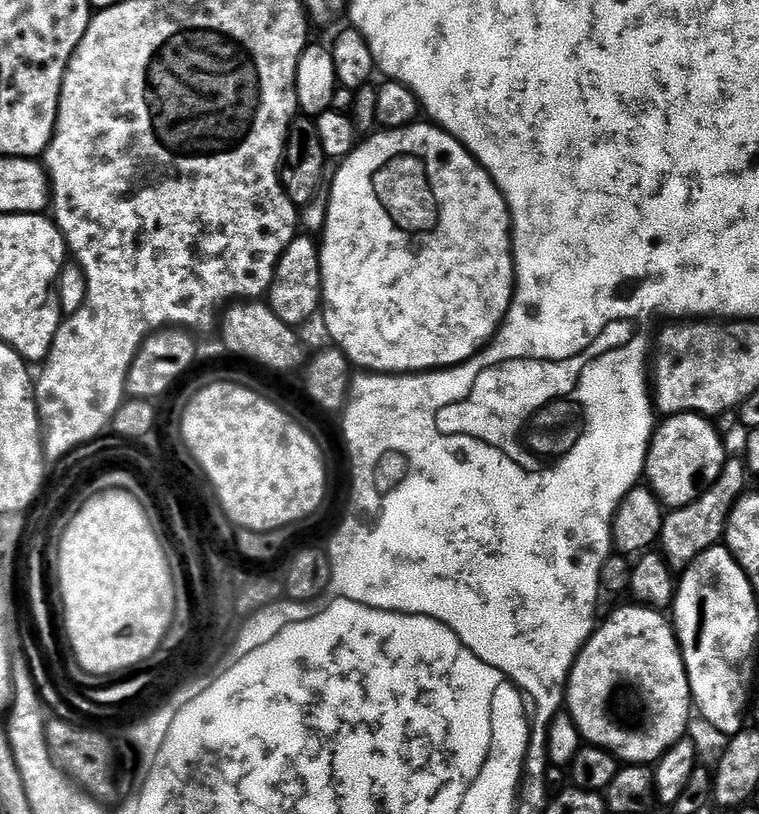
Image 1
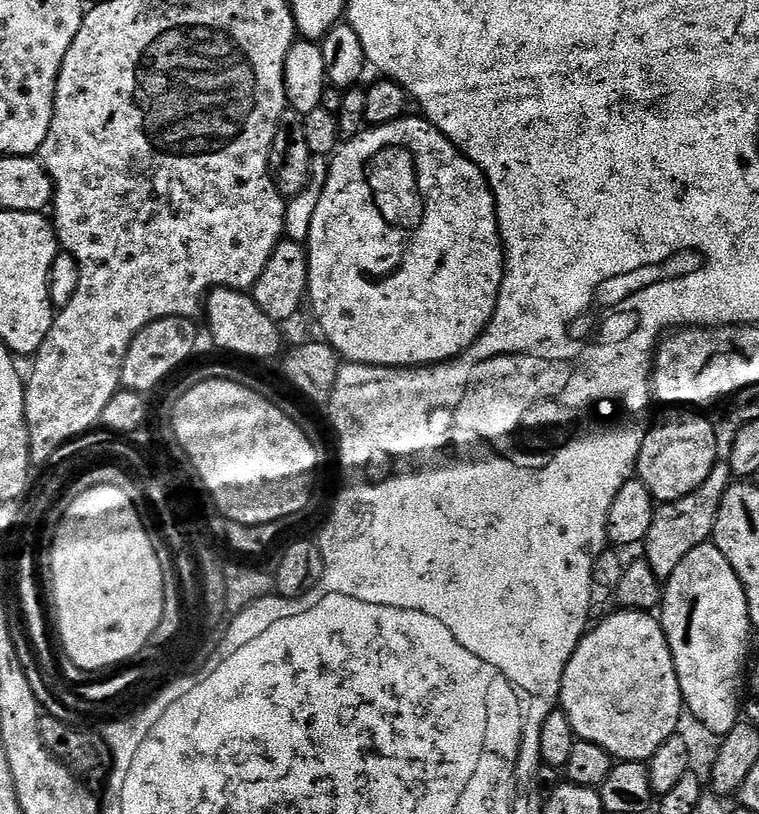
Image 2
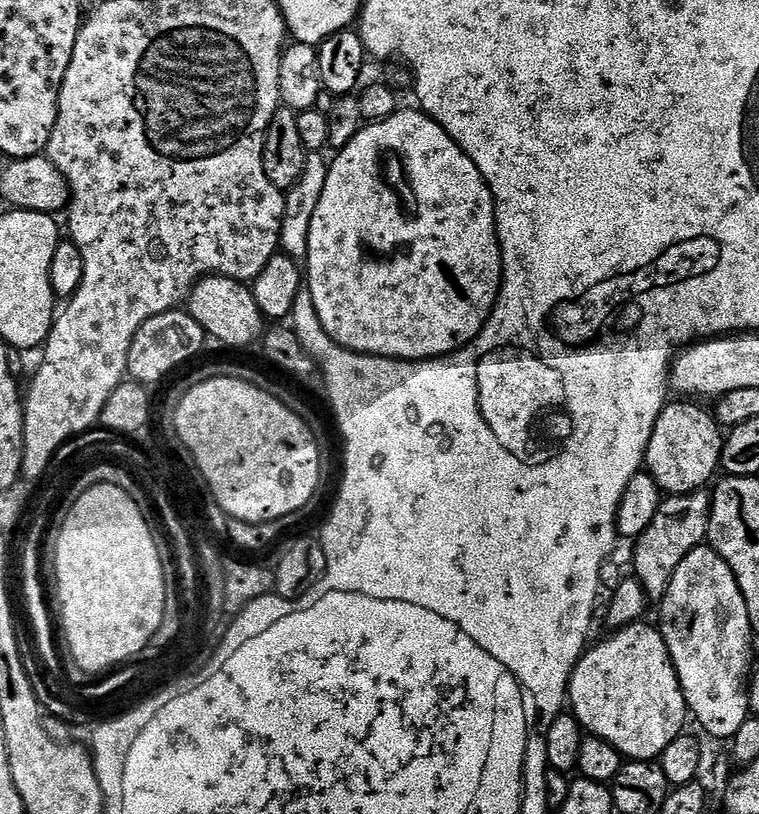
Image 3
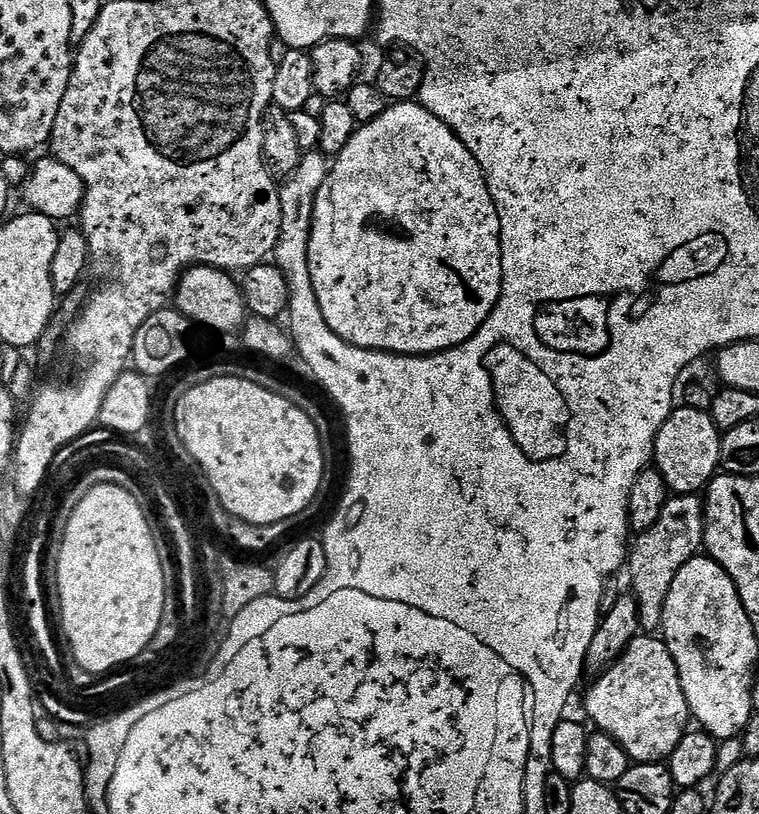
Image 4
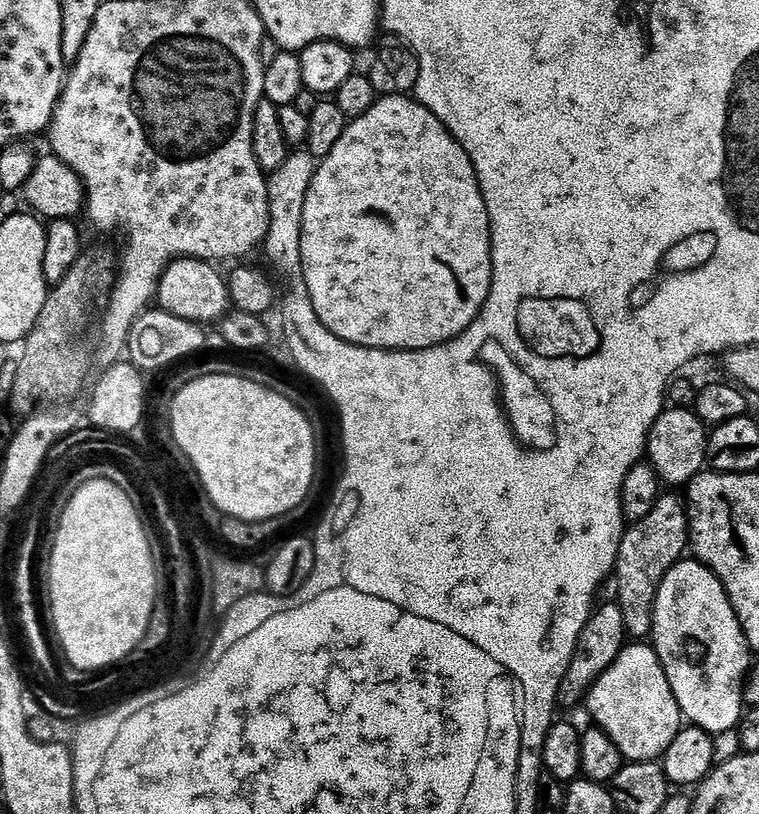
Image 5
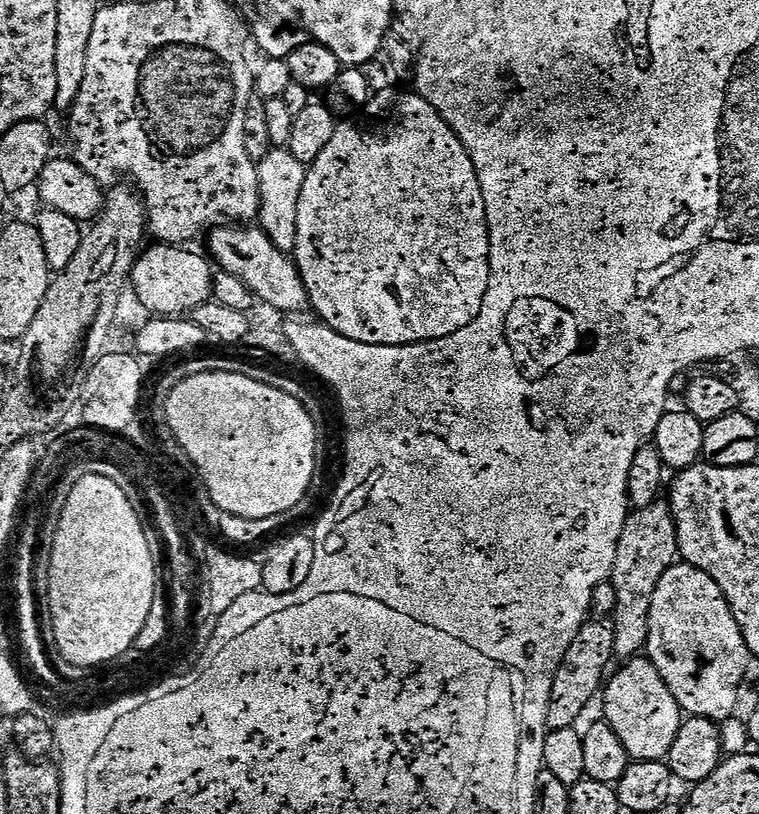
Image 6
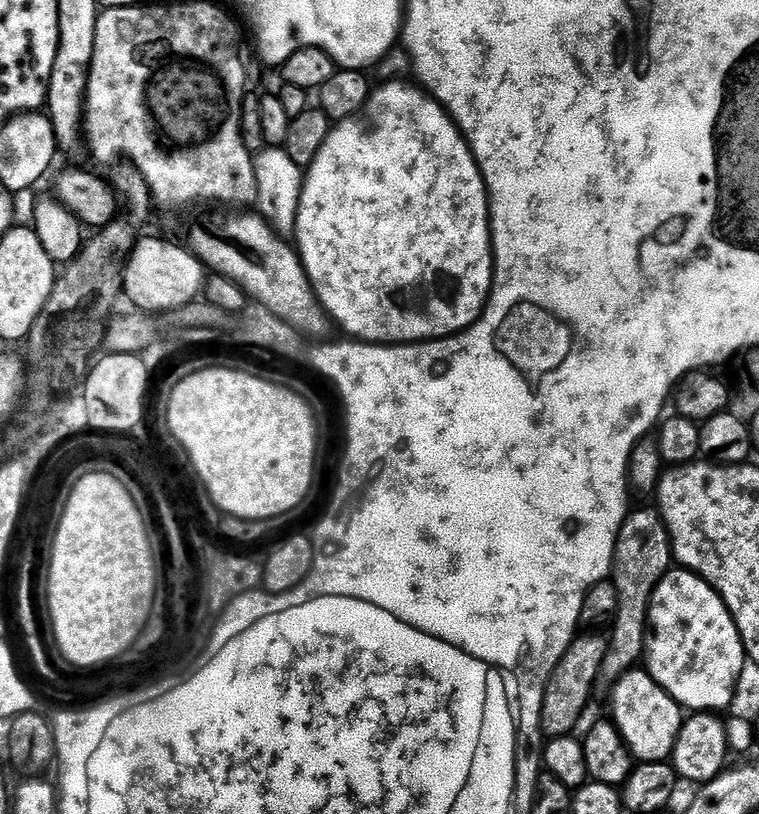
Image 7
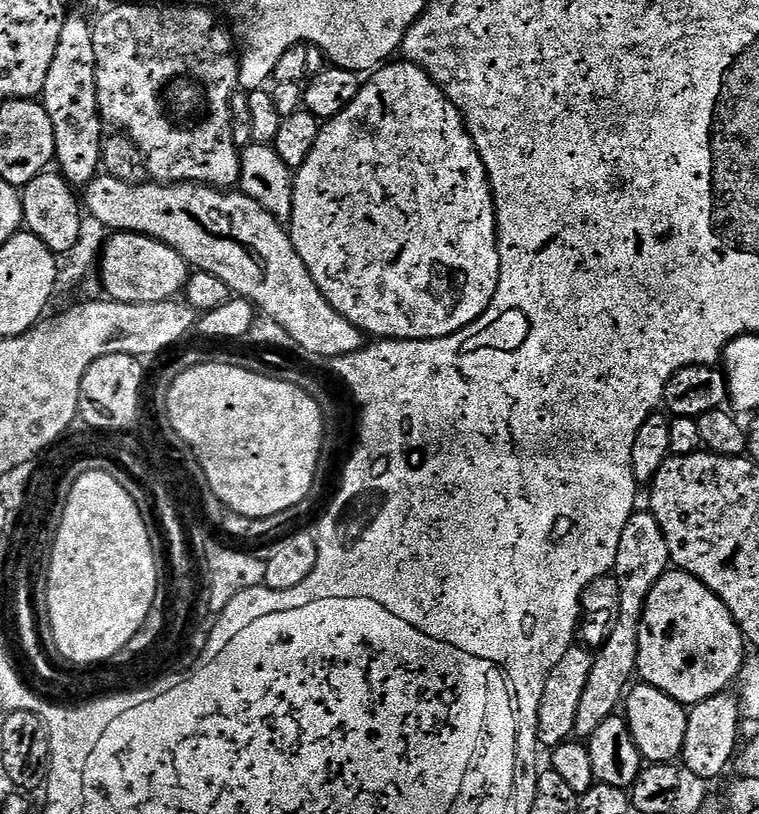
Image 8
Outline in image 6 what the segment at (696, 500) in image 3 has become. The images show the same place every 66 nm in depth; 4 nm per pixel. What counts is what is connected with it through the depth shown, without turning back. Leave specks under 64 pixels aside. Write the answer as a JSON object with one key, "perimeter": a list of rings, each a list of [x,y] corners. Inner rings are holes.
{"perimeter":[[[657,502],[645,508],[635,509],[629,515],[618,542],[618,554],[612,567],[610,585],[616,591],[616,629],[617,645],[647,645],[650,634],[650,606],[654,602],[654,590],[666,570],[677,563],[680,556],[676,522],[672,509],[667,503]]]}

